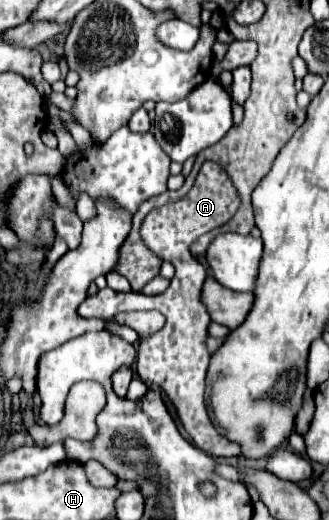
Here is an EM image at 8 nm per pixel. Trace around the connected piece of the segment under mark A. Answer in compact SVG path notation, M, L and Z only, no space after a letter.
M204 162L192 190L176 202L170 202L166 206L160 206L152 210L140 228L142 242L160 258L174 264L176 274L168 286L166 292L156 296L144 296L134 292L116 292L112 288L98 290L96 296L88 296L80 308L78 314L84 318L114 318L120 312L134 312L134 310L158 310L166 316L164 328L160 328L156 334L150 334L148 338L140 340L140 356L136 360L136 370L140 380L148 388L162 390L170 402L176 408L176 414L192 438L192 442L212 456L240 456L240 444L228 440L218 432L214 422L208 416L208 408L204 402L206 394L206 372L210 364L210 352L206 348L208 338L208 326L210 326L210 314L202 302L202 286L208 276L206 268L190 254L190 244L206 234L208 230L216 230L222 224L226 224L234 212L238 210L240 198L236 188L232 186L228 174L216 164L216 162Z

